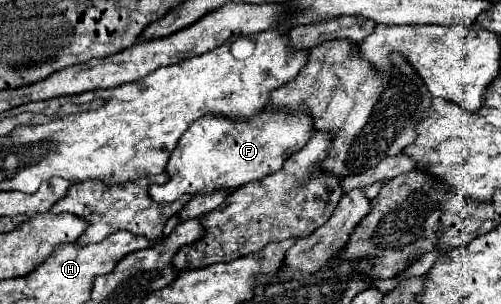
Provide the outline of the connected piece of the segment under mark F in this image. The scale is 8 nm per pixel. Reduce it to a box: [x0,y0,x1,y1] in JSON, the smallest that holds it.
[149,111,311,203]

